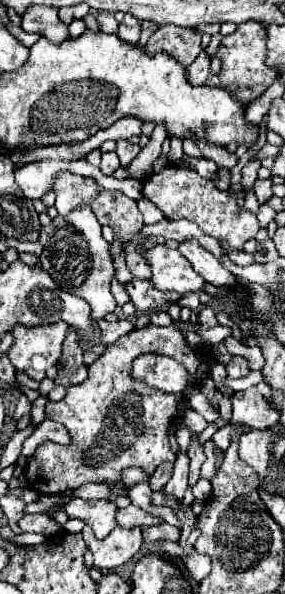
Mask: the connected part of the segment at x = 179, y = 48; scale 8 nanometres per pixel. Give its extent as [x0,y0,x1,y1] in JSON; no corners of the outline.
[145,25,203,67]

